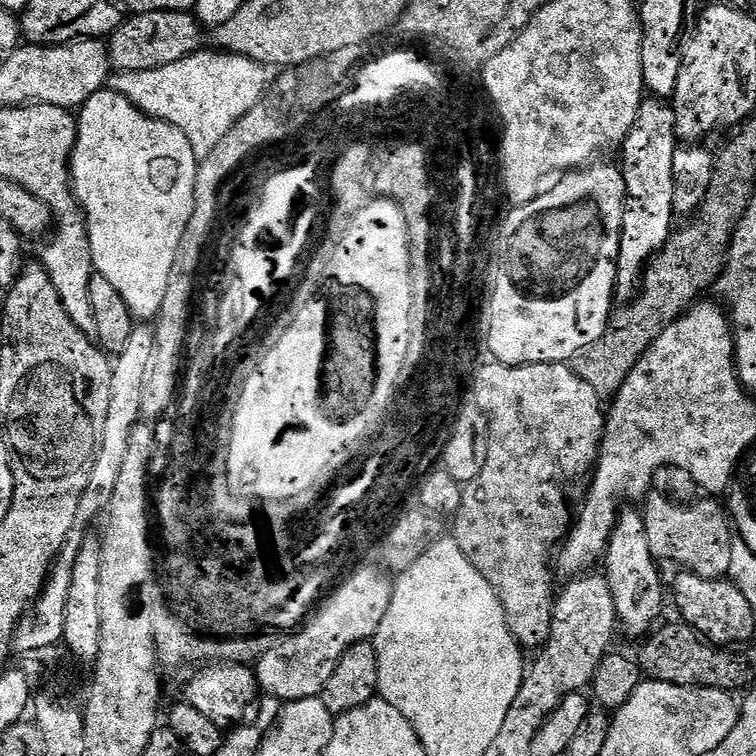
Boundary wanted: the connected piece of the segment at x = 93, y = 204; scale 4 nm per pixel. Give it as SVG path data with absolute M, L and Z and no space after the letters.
M115 90L95 92L78 109L76 145L72 151L70 165L70 183L72 195L76 197L76 203L79 204L81 212L84 213L84 220L88 224L92 267L95 275L106 278L106 282L110 282L110 286L114 286L114 290L118 290L118 294L122 296L122 302L126 304L137 321L155 321L156 315L162 310L162 298L166 298L166 282L170 278L170 266L174 266L174 254L178 254L178 242L182 242L182 234L186 234L190 214L194 214L194 182L196 181L197 163L194 150L190 146L190 138L186 138L186 134L182 134L182 130L178 130L161 120L145 116L120 92Z

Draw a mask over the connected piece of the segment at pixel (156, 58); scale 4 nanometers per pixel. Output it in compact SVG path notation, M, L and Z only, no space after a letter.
M191 11L132 14L107 41L108 59L116 72L158 70L162 66L170 66L170 62L178 62L201 51L200 32L201 25Z

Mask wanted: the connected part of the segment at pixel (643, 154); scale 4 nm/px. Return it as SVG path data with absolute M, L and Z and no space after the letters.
M646 98L622 145L624 152L624 217L620 231L620 249L616 259L615 299L627 302L636 295L649 260L662 251L674 231L674 154L678 147L676 119L671 103Z

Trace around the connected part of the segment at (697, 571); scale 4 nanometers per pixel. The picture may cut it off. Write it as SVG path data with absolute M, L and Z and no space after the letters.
M656 490L643 501L643 504L646 542L650 542L650 554L654 554L658 562L669 560L670 563L677 564L677 569L693 572L695 576L707 580L723 580L728 576L734 528L721 501L720 504L716 500L675 504L670 497L663 496Z

